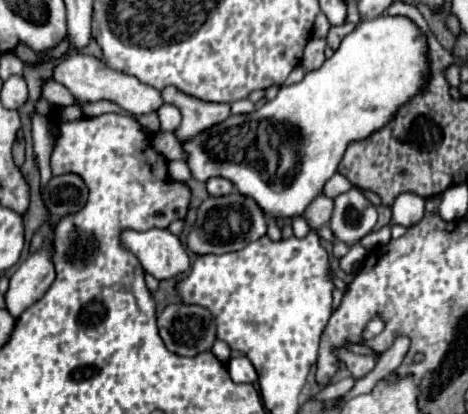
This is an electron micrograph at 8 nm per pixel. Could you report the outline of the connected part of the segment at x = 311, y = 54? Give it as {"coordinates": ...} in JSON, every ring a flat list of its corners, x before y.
{"coordinates":[[312,38,308,42,304,56,302,56,302,66,306,72,316,70,324,64,324,48,326,48,326,40,322,40,322,38]]}

